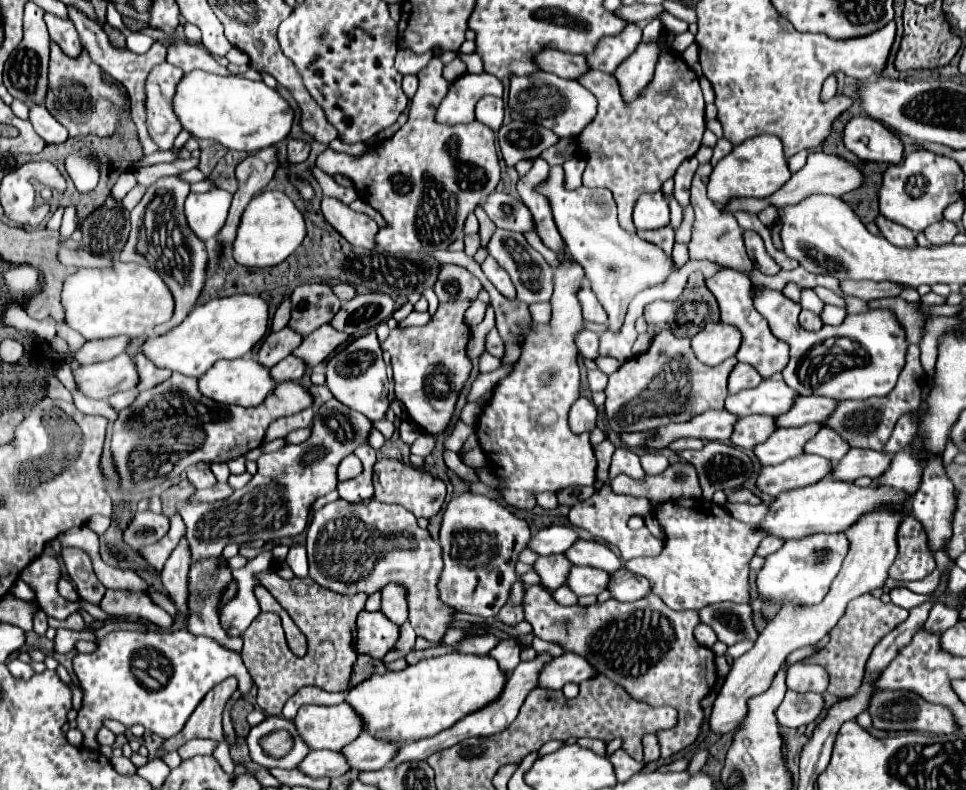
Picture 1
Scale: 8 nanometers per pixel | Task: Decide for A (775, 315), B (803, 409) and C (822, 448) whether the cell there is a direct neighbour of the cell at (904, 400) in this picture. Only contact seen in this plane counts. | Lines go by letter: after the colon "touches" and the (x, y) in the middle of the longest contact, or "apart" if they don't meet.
A: touches (890, 390)
B: touches (833, 413)
C: touches (839, 434)

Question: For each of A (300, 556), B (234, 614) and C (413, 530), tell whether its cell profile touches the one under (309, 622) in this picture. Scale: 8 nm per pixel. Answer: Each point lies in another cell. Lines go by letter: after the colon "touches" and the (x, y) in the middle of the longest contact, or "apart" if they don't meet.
A: touches (301, 577)
B: touches (252, 621)
C: touches (336, 591)

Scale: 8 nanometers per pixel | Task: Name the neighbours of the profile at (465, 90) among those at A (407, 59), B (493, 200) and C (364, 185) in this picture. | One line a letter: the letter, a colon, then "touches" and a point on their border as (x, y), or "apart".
A: apart
B: apart
C: touches (443, 122)

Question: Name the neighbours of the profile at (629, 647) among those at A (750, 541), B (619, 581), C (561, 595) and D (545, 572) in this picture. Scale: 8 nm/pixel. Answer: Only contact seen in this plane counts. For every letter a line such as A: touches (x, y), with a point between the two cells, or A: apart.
A: touches (671, 607)
B: touches (629, 601)
C: touches (561, 604)
D: touches (546, 587)

